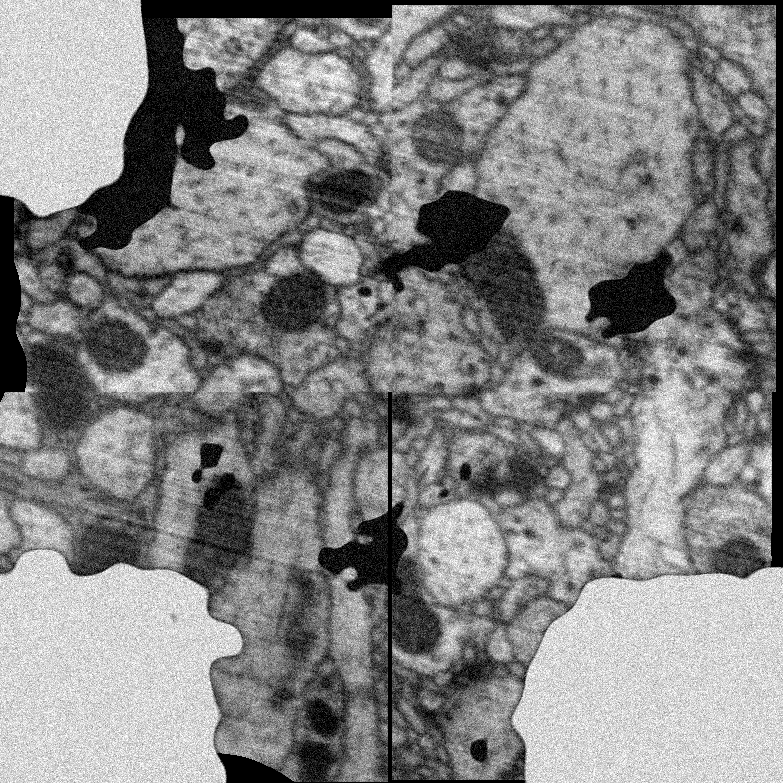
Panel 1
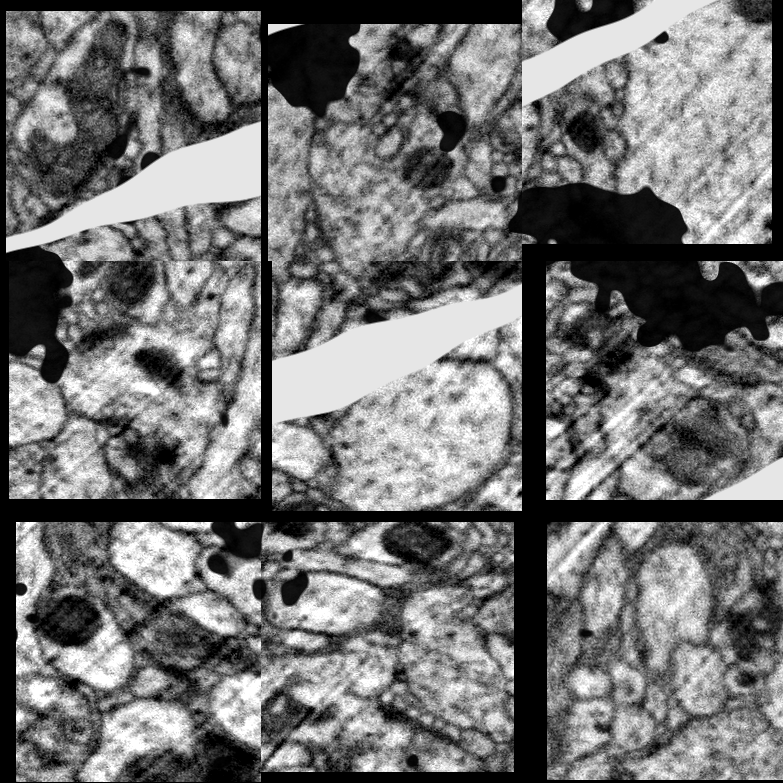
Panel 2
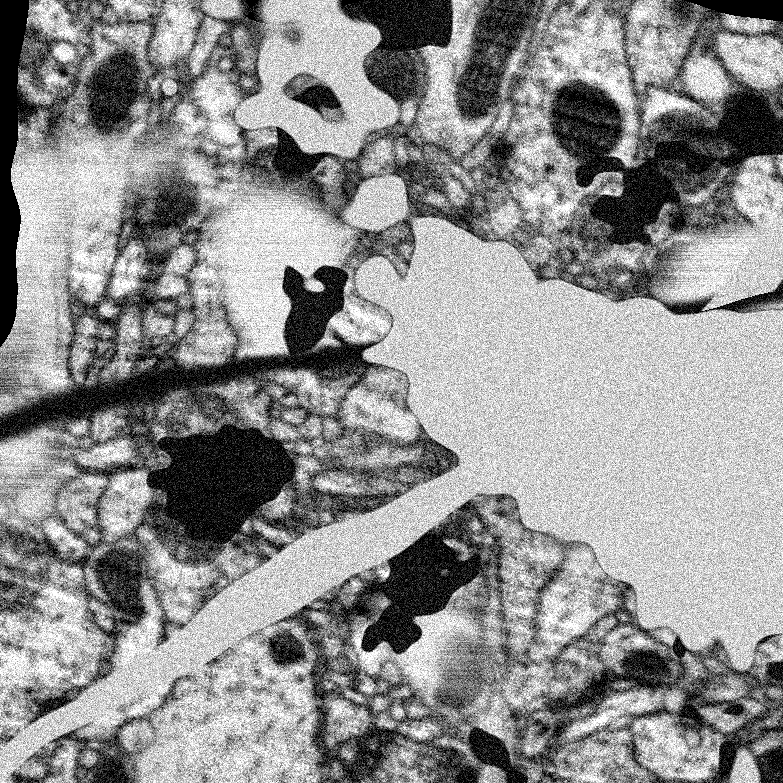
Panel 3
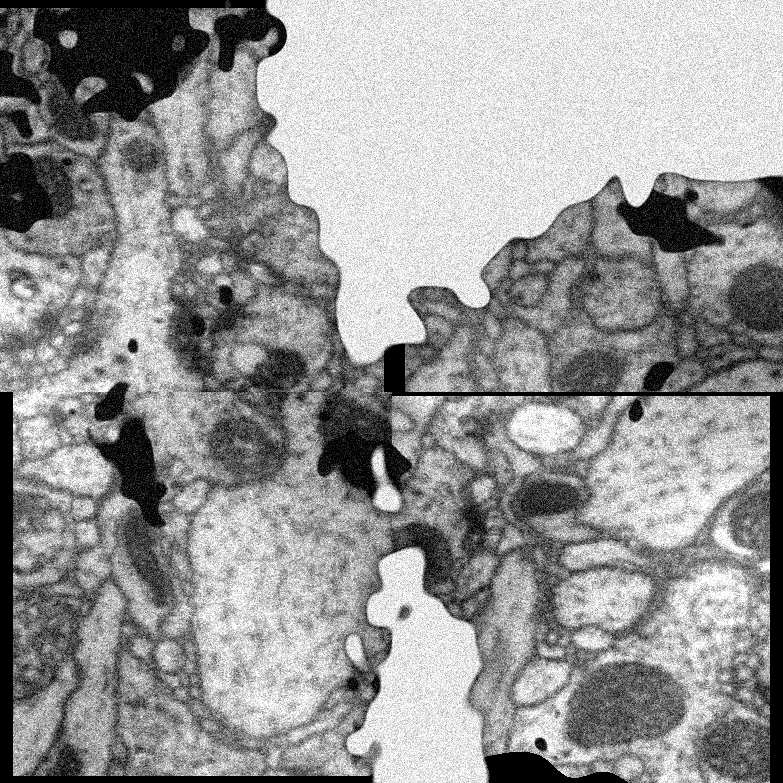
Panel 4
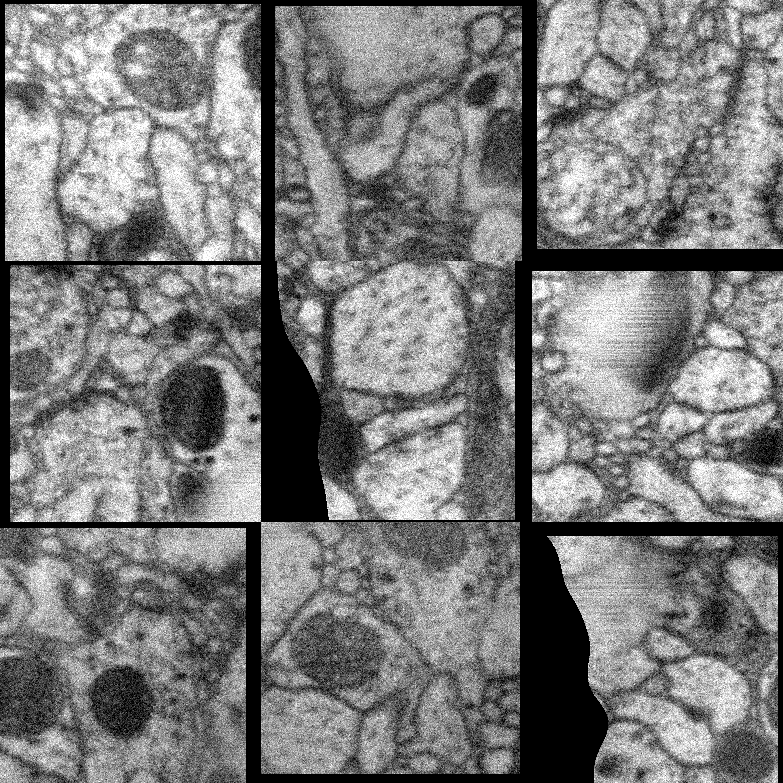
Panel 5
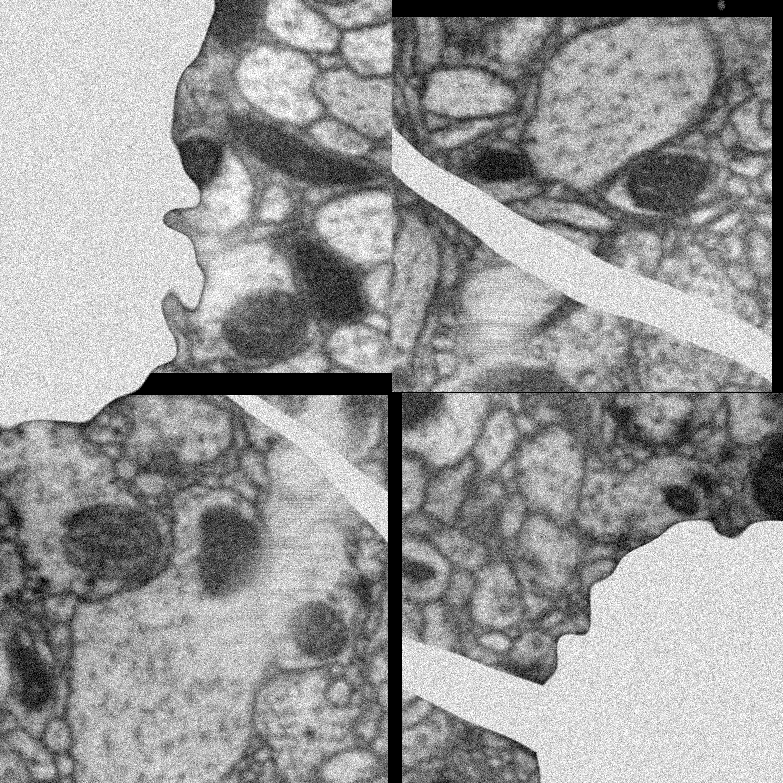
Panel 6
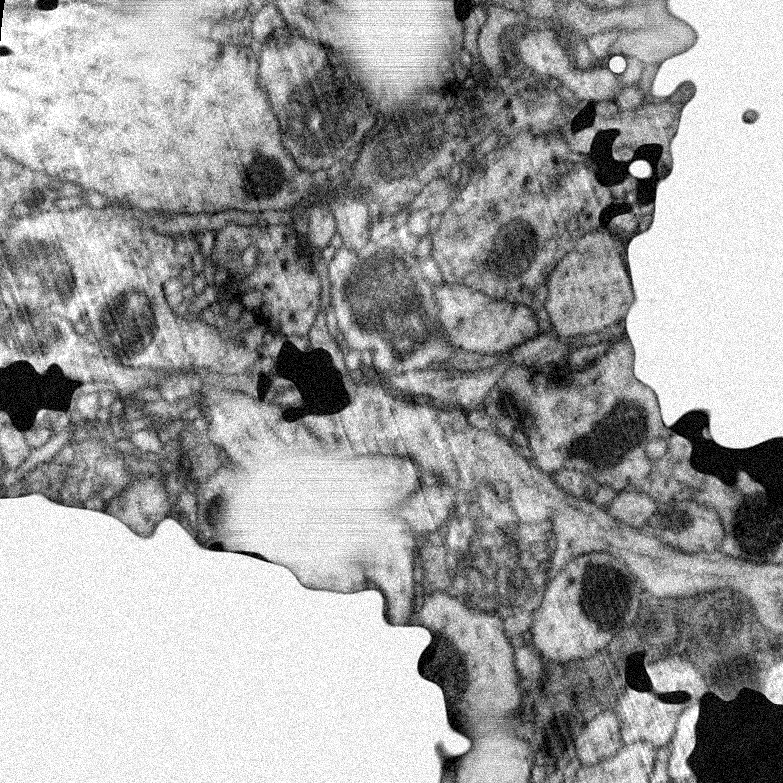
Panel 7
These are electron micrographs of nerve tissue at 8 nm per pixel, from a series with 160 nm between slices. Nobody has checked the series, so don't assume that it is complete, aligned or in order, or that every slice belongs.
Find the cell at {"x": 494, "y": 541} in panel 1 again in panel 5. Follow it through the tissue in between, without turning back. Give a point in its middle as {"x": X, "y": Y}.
{"x": 307, "y": 734}

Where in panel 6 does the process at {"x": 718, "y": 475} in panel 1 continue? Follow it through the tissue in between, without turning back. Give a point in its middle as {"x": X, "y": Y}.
{"x": 421, "y": 709}

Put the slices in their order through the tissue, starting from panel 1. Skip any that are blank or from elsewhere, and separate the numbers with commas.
1, 4, 6, 2, 7, 3, 5

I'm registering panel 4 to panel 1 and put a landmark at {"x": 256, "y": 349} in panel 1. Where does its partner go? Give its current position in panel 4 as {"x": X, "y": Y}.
{"x": 617, "y": 323}

